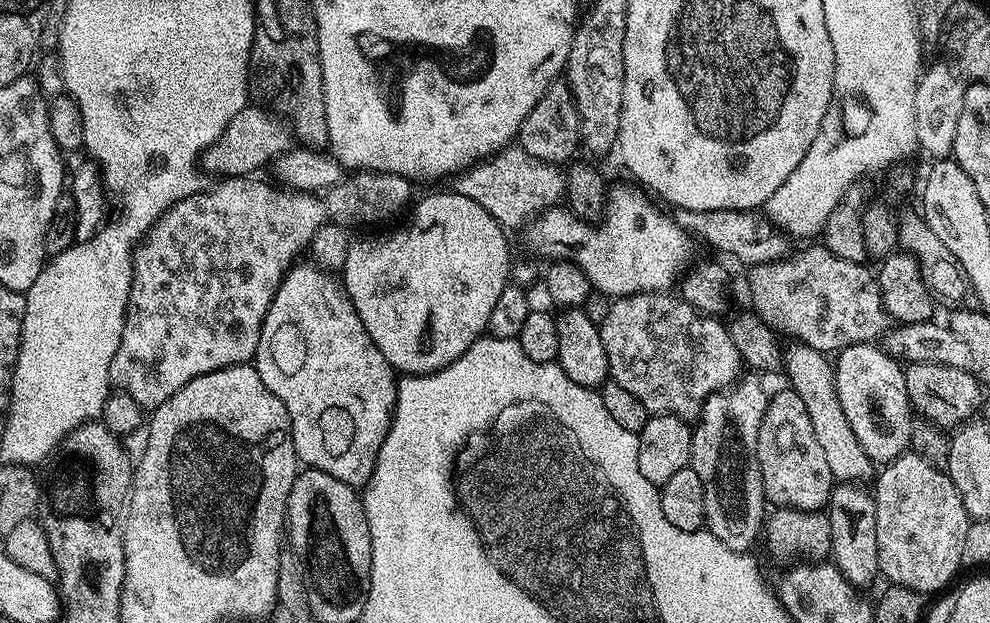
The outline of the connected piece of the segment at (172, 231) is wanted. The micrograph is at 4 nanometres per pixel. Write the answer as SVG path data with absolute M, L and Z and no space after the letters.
M363 170L355 176L356 180L345 179L332 187L327 193L328 208L319 195L267 188L262 181L252 180L256 178L221 179L217 188L196 192L167 208L135 249L128 310L118 350L108 368L109 381L121 393L134 398L141 408L151 410L162 406L162 402L202 374L249 363L255 357L270 302L293 263L292 256L311 245L314 234L329 217L345 226L353 226L359 220L380 224L394 219L408 203L408 207L413 203L413 181L404 176Z

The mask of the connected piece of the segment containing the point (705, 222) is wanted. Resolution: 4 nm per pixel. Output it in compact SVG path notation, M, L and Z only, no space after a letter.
M677 209L673 219L680 228L693 237L704 240L712 247L738 258L740 261L755 266L768 264L770 261L783 259L788 253L789 237L767 219L754 217L751 211L690 211Z

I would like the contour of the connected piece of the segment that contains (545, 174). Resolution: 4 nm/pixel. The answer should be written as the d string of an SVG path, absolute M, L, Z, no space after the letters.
M509 146L487 160L472 165L459 173L455 180L453 191L478 202L508 230L549 211L563 199L566 192L565 175L557 165L535 159L518 146Z

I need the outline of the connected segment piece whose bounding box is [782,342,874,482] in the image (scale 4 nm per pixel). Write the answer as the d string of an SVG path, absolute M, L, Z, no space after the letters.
M792 342L789 345L788 352L786 348L782 356L782 368L783 371L788 371L788 380L792 383L789 384L791 391L796 392L798 398L802 398L803 404L806 405L806 414L810 414L810 423L814 426L814 438L818 438L818 446L822 446L822 455L830 465L833 481L871 481L874 465L866 450L862 450L854 430L850 430L850 422L846 422L846 414L842 411L842 402L838 402L833 361L825 353L805 344Z

